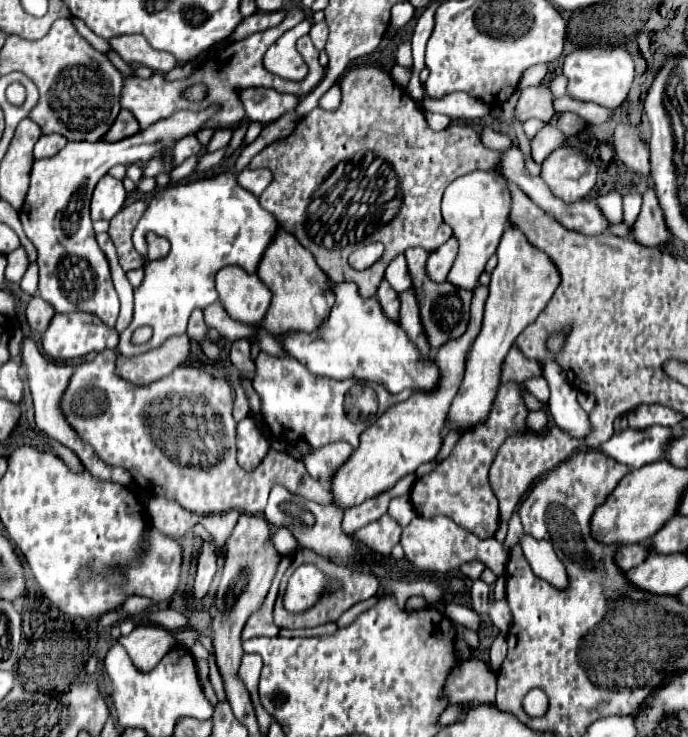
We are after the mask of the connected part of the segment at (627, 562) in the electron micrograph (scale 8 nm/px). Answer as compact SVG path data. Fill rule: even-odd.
M633 544L633 546L621 546L615 552L615 564L625 572L635 566L639 566L647 558L649 550L645 544Z

